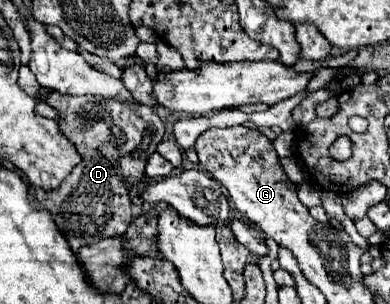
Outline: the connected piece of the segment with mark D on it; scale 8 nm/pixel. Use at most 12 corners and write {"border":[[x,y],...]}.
{"border":[[48,92],[80,162],[28,184],[74,252],[122,236],[166,132],[150,106]]}

